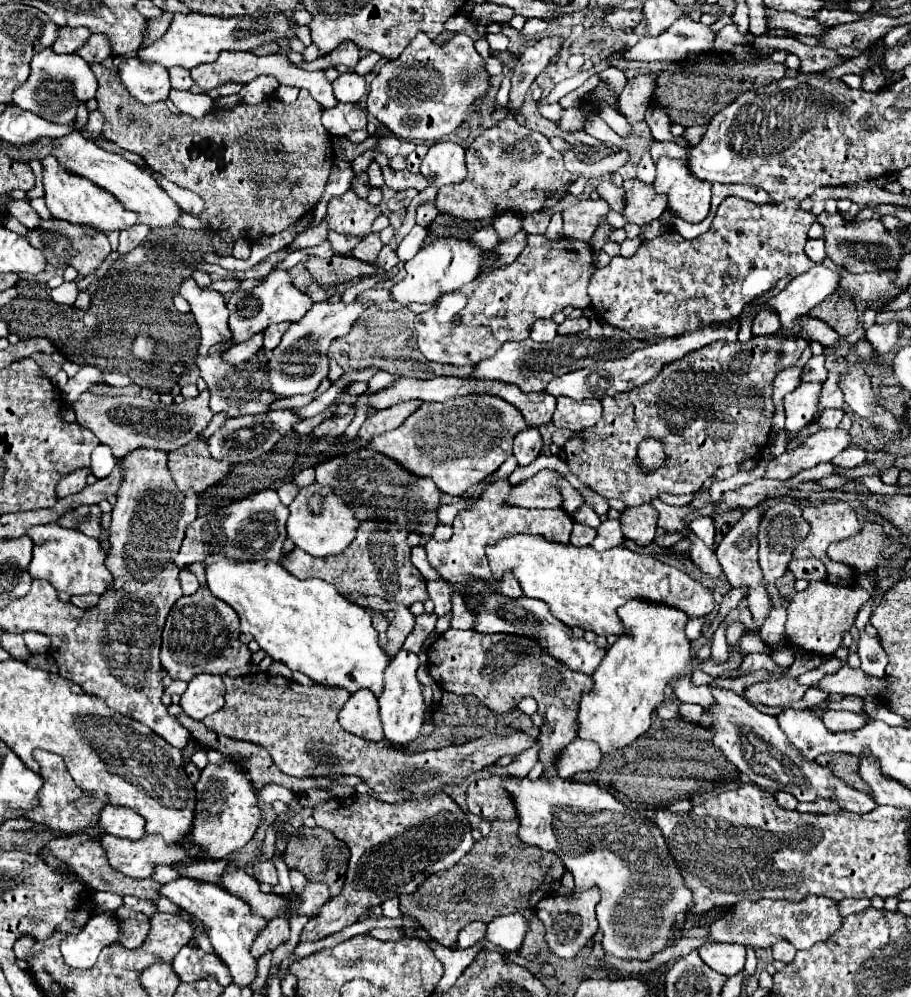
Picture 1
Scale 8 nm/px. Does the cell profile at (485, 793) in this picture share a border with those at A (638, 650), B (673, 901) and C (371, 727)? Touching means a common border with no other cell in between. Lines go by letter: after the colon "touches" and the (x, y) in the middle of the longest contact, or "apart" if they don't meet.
A: apart
B: touches (511, 794)
C: apart

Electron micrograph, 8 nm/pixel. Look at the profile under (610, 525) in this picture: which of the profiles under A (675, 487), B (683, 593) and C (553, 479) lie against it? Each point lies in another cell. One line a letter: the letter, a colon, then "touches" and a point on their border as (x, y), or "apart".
A: apart
B: touches (605, 549)
C: apart

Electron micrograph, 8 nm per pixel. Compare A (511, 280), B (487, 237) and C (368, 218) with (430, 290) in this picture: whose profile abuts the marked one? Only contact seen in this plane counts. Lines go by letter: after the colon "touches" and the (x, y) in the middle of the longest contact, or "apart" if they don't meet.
A: touches (459, 287)
B: touches (476, 245)
C: apart

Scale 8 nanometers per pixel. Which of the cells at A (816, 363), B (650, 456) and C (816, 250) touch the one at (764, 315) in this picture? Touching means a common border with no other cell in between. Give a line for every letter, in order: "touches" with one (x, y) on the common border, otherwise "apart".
A: apart
B: apart
C: apart

